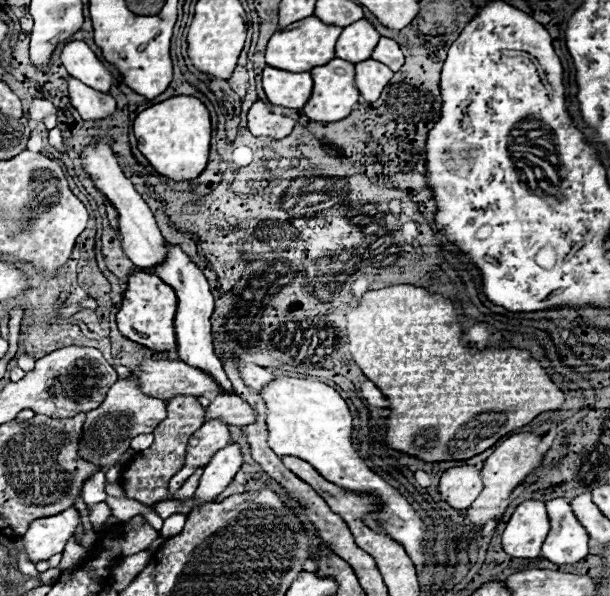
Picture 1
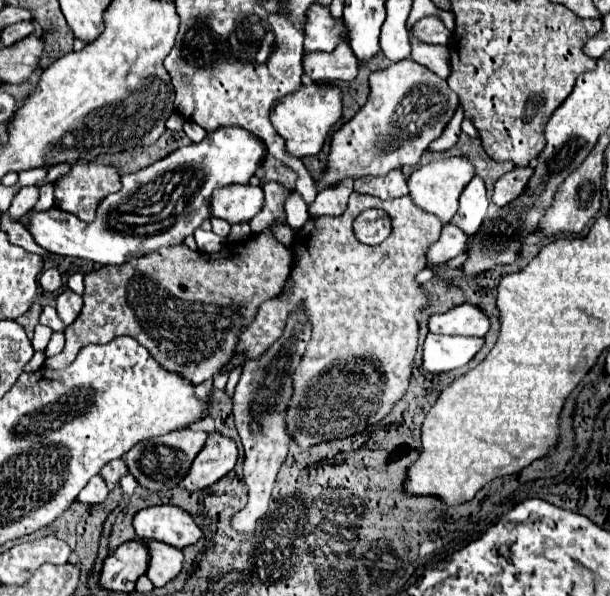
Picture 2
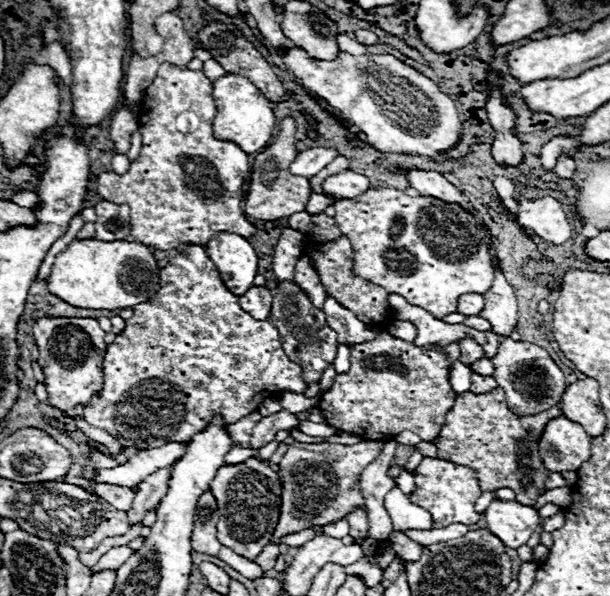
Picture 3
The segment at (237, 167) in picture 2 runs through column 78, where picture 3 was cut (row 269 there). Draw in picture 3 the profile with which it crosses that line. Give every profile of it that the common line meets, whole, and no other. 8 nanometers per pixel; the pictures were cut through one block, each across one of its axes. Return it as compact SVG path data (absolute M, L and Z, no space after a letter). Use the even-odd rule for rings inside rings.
M220 232L204 246L204 250L220 270L230 292L242 296L252 288L252 280L258 274L258 254L246 238Z

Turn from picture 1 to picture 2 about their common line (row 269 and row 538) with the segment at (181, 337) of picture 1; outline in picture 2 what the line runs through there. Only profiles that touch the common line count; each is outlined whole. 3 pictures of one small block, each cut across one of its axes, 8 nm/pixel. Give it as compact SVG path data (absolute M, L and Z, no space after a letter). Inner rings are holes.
M172 504L150 506L136 512L132 526L138 538L154 538L174 548L190 546L202 536L202 530L196 526L192 516Z

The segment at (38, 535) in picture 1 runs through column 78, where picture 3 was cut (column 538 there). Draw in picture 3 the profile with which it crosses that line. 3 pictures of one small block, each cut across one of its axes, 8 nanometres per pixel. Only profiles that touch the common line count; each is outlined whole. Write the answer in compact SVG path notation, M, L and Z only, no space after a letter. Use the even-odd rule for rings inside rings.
M492 500L484 510L488 530L494 532L506 546L518 548L526 544L532 532L540 526L540 516L532 506L524 506L516 500Z

